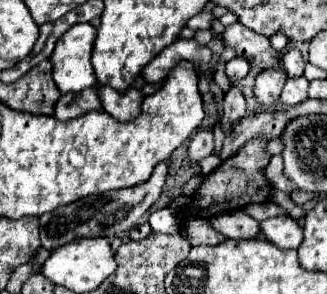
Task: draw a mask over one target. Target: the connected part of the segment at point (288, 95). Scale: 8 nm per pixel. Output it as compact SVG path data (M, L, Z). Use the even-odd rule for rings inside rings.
M296 78L296 80L288 80L284 90L282 90L282 102L286 106L294 106L294 104L300 104L308 98L308 82L306 78Z

